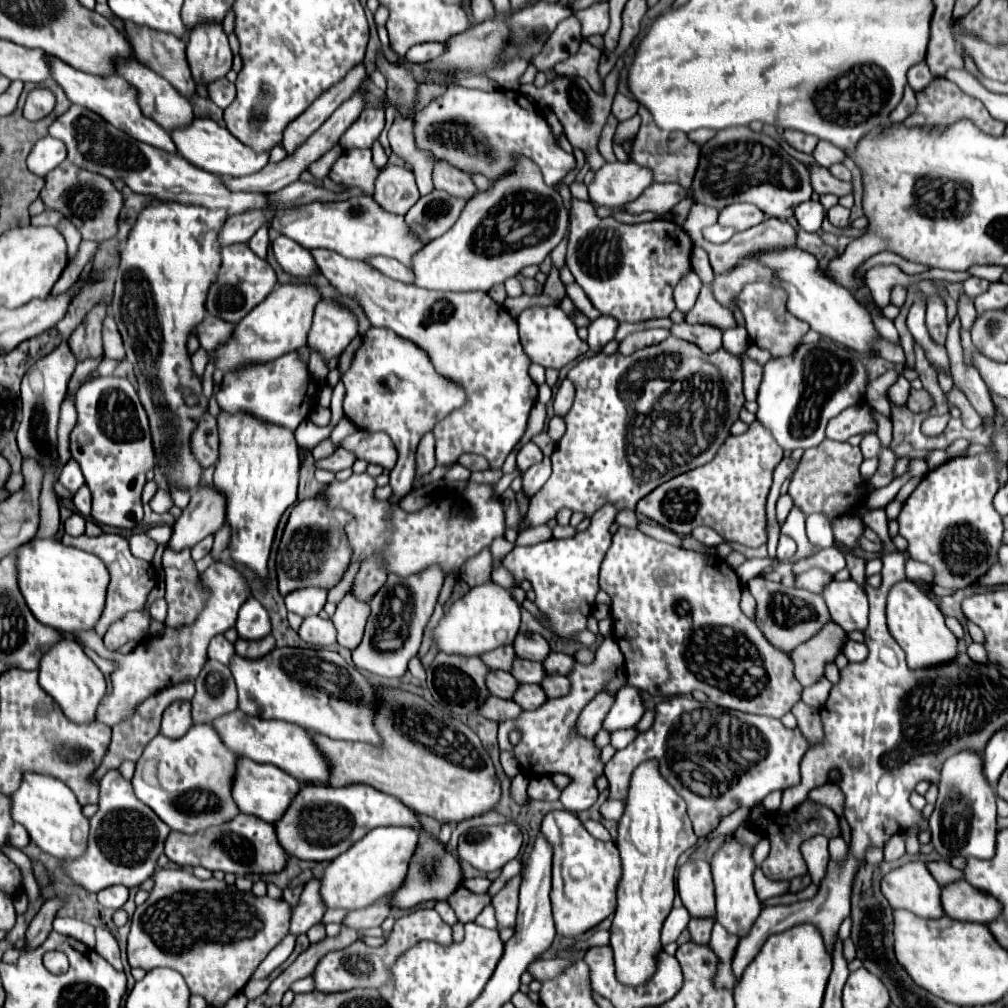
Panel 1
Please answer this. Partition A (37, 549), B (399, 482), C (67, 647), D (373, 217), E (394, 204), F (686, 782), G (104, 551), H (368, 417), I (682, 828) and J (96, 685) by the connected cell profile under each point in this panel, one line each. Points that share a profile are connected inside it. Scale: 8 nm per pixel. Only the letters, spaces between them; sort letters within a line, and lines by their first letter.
A
B H
C J
D
E
F
G
I

